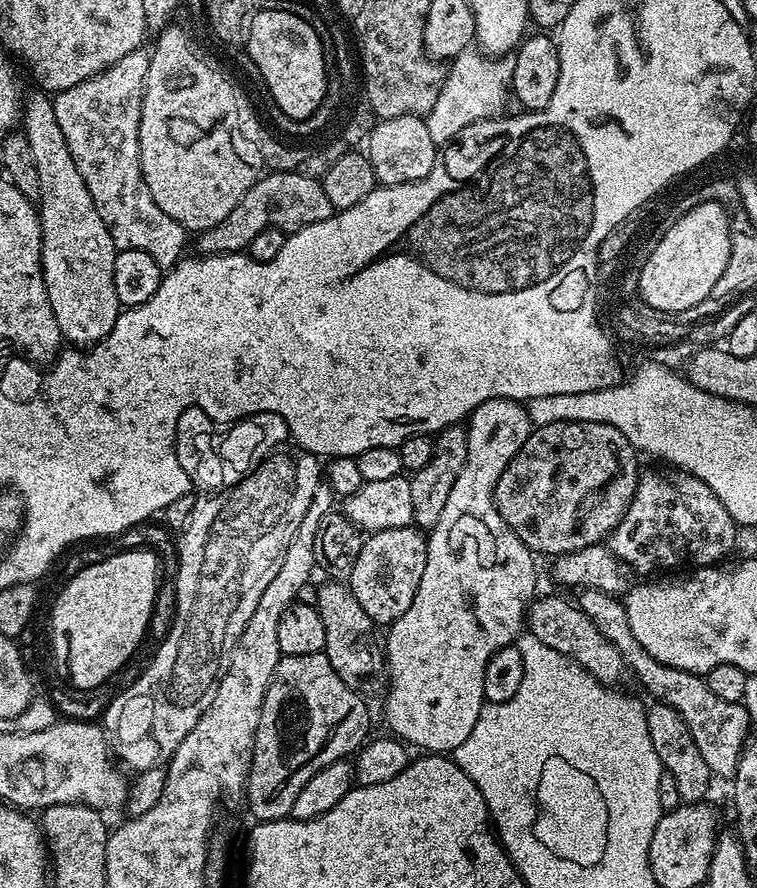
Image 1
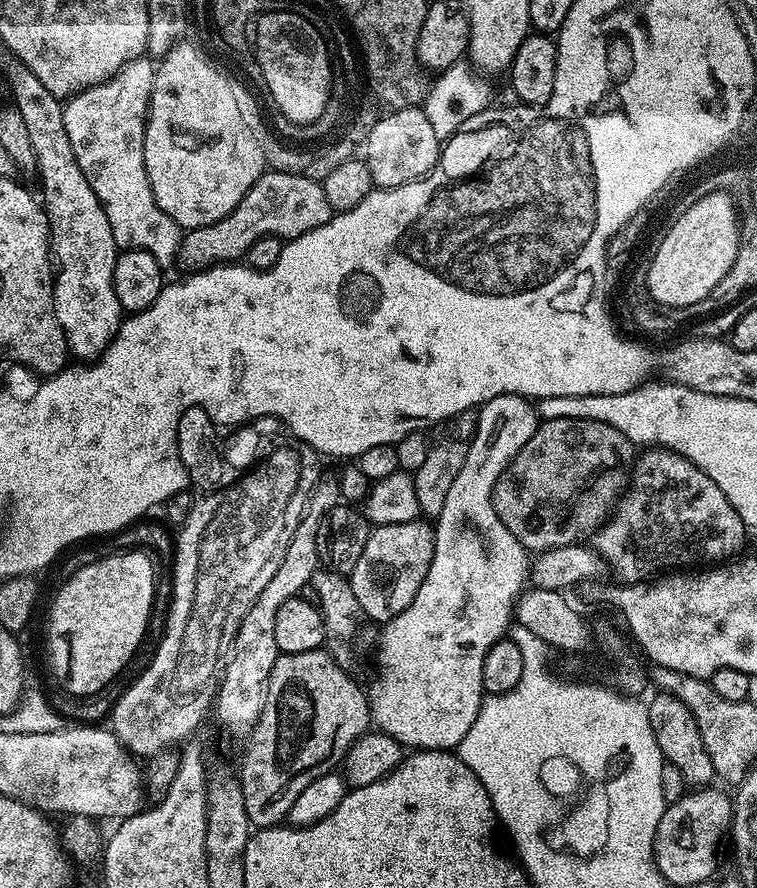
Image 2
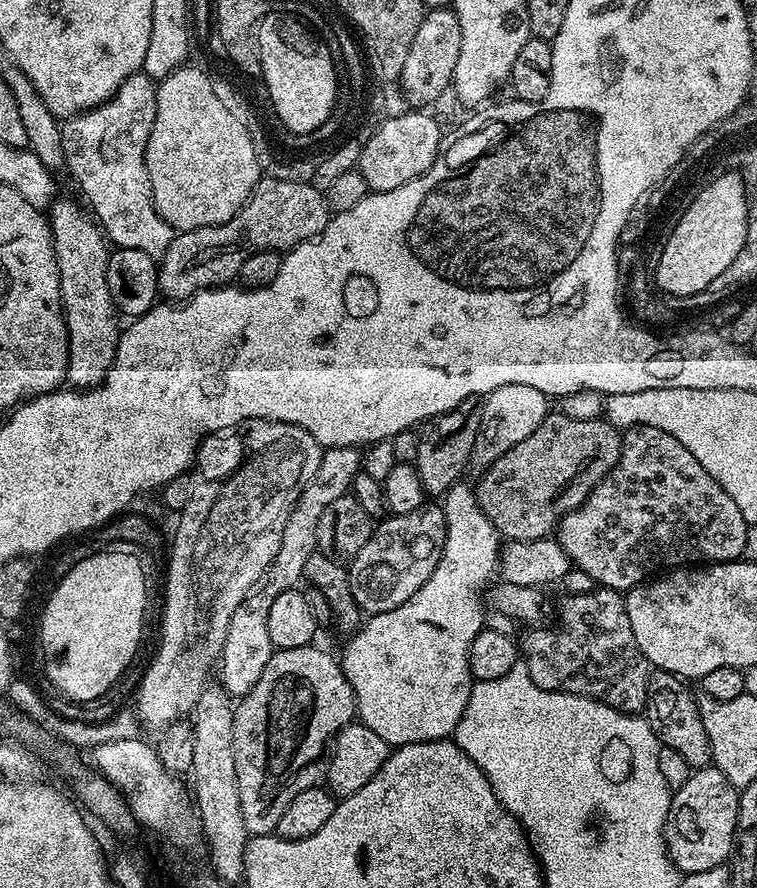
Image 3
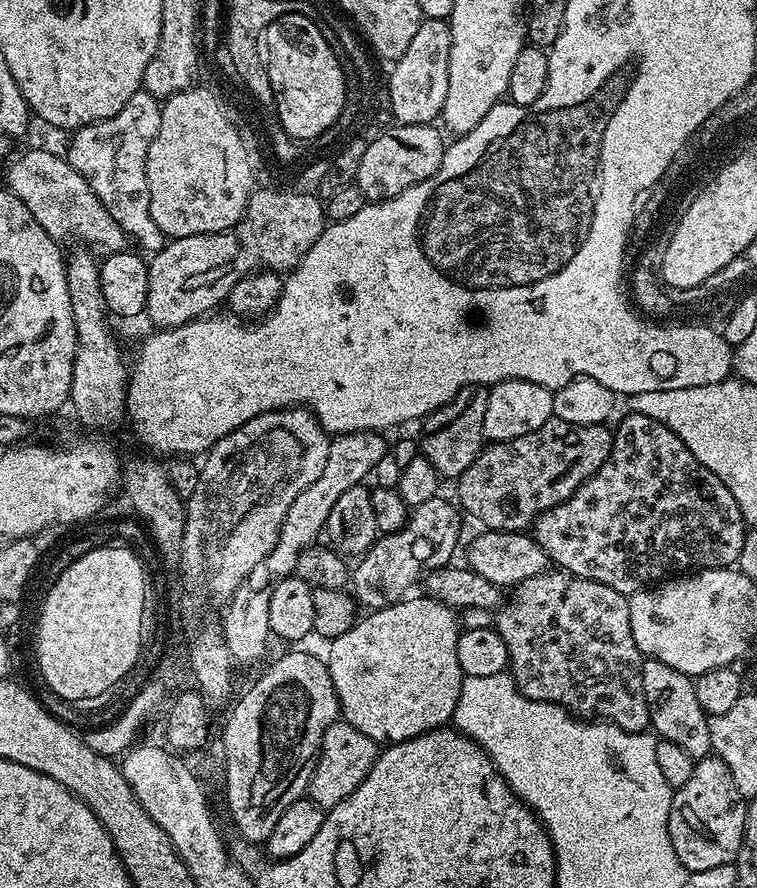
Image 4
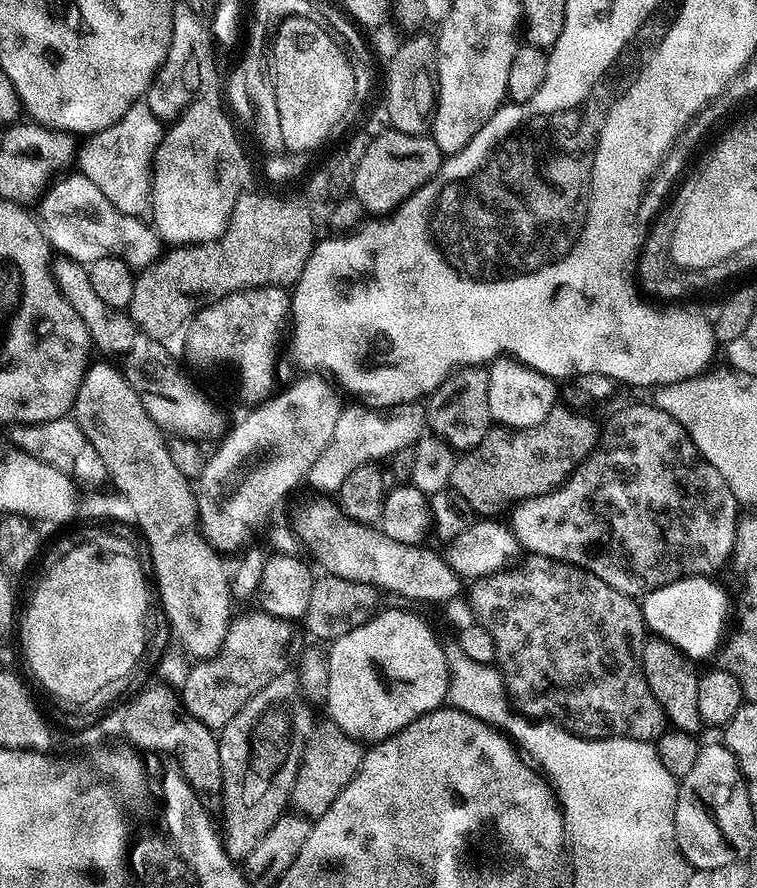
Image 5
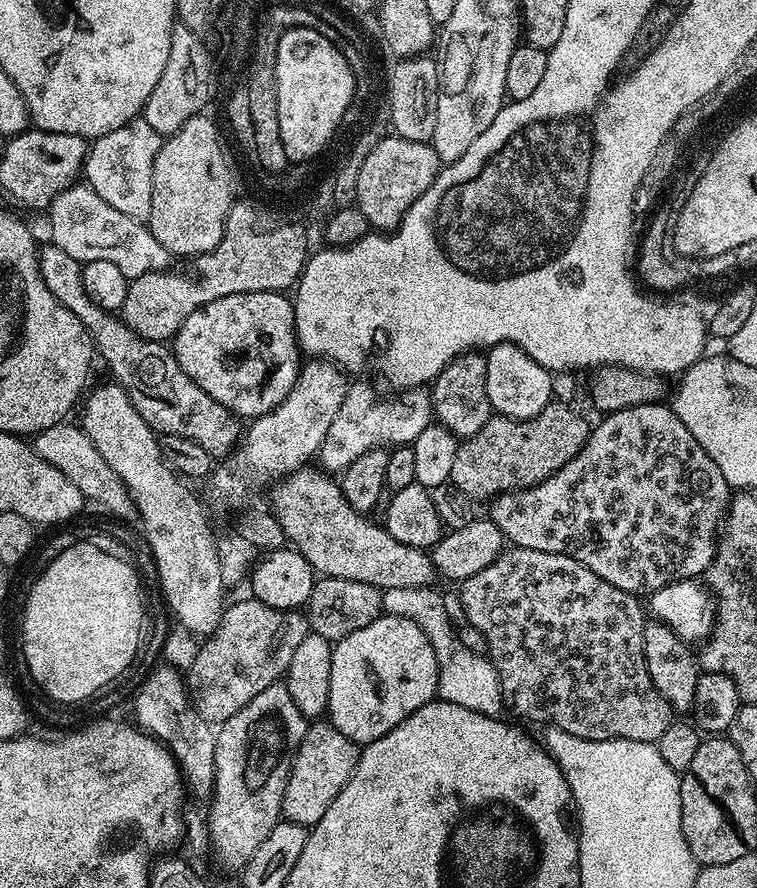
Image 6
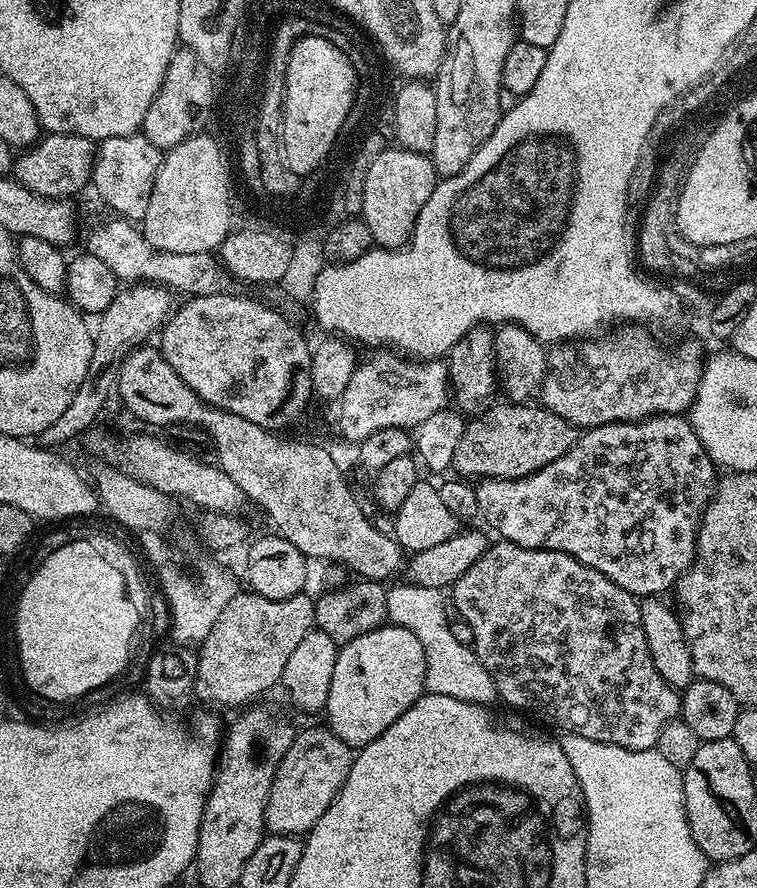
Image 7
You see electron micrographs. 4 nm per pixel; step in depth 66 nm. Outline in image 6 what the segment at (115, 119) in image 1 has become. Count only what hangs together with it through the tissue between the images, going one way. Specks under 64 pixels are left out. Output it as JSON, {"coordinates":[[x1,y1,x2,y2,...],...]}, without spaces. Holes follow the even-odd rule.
{"coordinates":[[143,118,132,120,110,134,102,134,91,141,84,160,83,179,114,210,122,210,130,218,147,222,150,218,150,198,154,194,154,158,162,137]]}

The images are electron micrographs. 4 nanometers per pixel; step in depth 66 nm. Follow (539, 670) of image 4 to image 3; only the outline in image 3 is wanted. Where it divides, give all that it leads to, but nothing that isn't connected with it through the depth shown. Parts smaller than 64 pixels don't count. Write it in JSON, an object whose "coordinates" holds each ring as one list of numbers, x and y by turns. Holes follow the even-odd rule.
{"coordinates":[[597,587,596,592,580,592,577,596,572,596,560,608,560,625,557,628,548,628,549,626,532,626,527,629,528,632,524,636,524,644,522,640,522,652,528,657,523,657,523,664,527,666,529,674,532,675,532,681,542,690,547,692,569,692,570,694,578,694,579,696,588,696,591,700,601,700,604,704,608,704,611,708,616,708,620,712,631,712,640,714,645,711,648,702,648,678,650,675,650,665,648,659,640,653,638,642,634,638,634,630,630,630,630,618,628,611,624,605,624,596,617,589]]}

